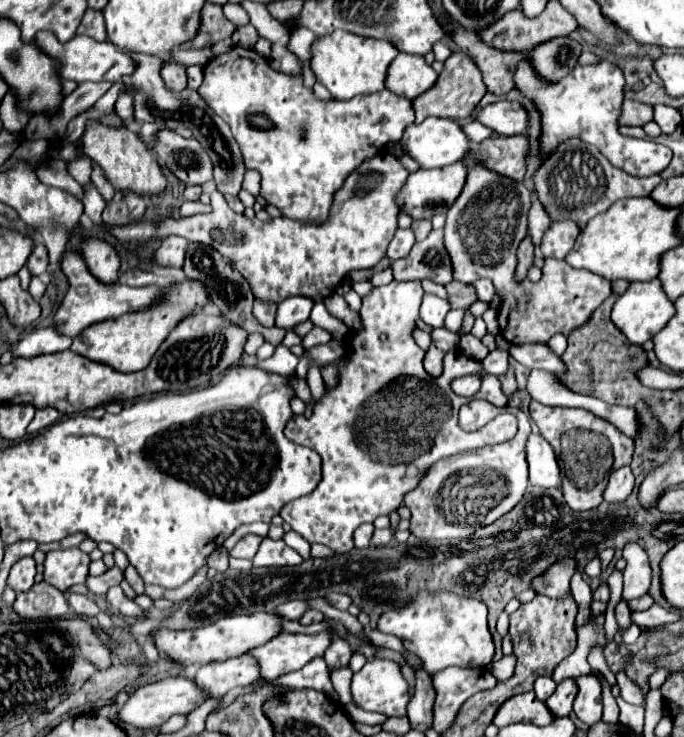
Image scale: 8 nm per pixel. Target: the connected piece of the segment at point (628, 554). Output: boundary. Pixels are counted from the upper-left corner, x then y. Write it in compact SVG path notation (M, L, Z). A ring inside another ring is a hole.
M626 542L622 556L626 558L628 566L624 568L624 600L638 598L646 594L650 588L650 564L646 552L636 542Z

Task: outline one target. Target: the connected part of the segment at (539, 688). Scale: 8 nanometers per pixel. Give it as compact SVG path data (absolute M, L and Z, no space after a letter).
M538 678L536 682L534 682L534 692L536 692L536 696L540 698L540 700L546 700L552 692L556 690L556 682L552 680L552 678Z

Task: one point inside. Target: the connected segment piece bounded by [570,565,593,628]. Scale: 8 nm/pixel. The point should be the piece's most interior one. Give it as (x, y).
(583, 595)

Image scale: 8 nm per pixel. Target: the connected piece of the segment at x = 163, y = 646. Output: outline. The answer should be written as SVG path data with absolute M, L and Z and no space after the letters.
M258 612L258 614L234 614L224 616L214 624L208 624L204 628L196 630L156 630L154 632L154 644L158 652L168 658L170 662L190 668L192 664L210 664L210 662L224 662L234 656L242 656L244 652L256 648L256 644L264 644L264 640L270 640L280 632L280 618L272 612Z

